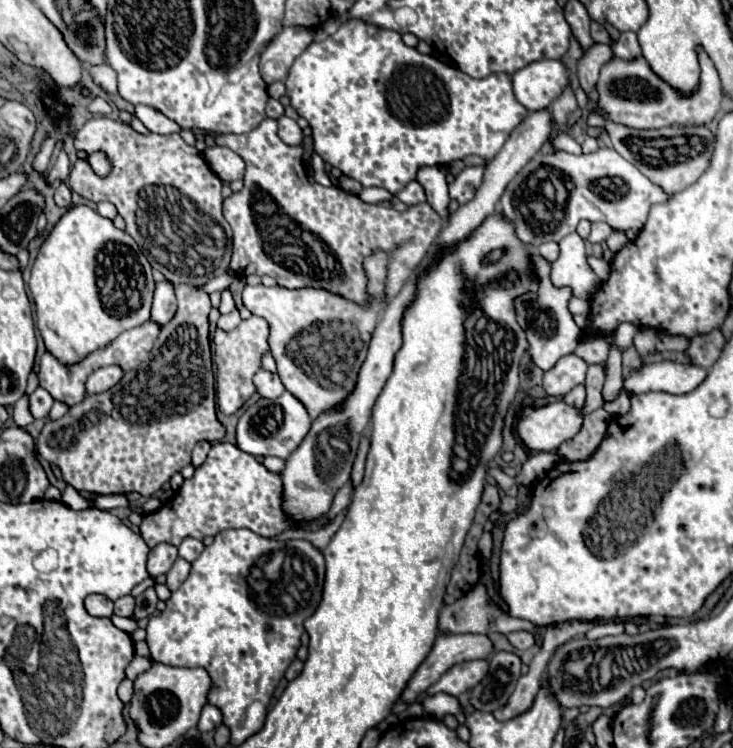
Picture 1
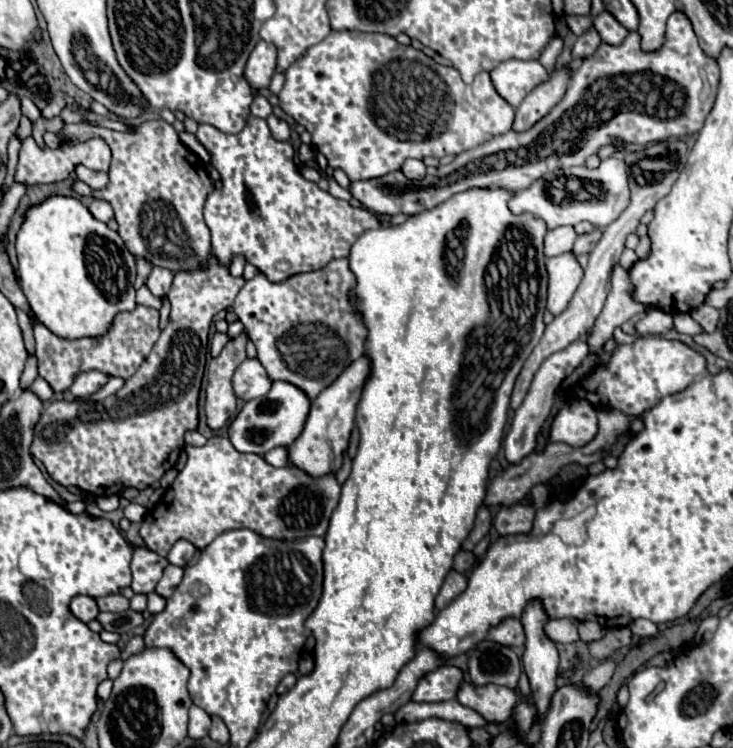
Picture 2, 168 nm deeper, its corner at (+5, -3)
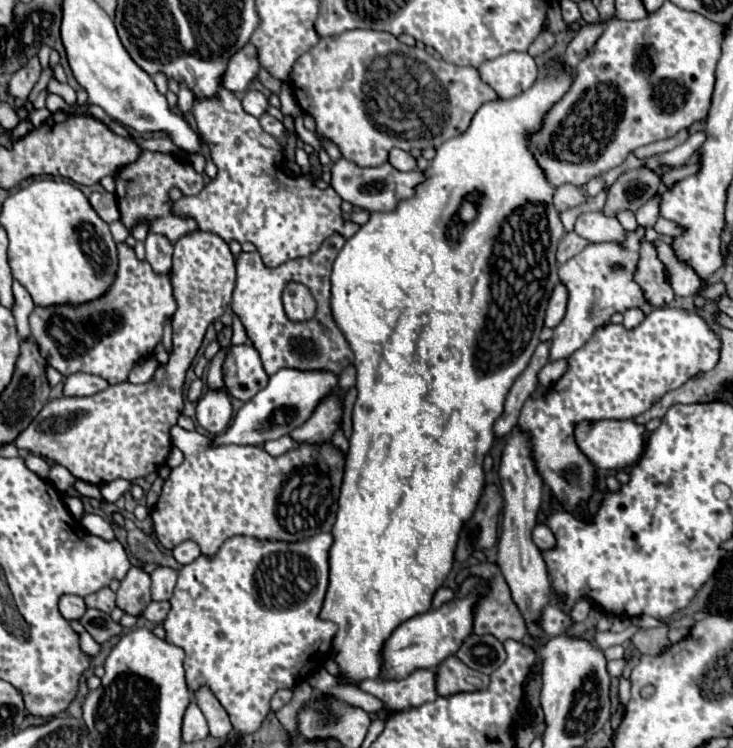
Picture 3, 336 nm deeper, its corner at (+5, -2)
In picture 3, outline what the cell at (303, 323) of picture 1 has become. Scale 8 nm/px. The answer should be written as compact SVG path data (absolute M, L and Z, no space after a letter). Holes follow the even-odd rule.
M332 234L322 242L322 246L304 258L294 258L276 268L264 266L258 252L240 252L236 258L236 286L232 294L232 310L242 320L248 338L258 350L266 374L276 374L280 368L296 368L296 370L330 370L340 374L342 368L354 362L354 354L336 322L330 318L330 266L338 256L338 250L344 246L346 238L340 234ZM296 280L304 284L316 304L316 316L310 322L290 322L282 310L282 290L286 282Z

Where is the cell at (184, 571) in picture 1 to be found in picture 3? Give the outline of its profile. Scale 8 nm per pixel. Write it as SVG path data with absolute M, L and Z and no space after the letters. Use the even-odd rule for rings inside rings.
M158 566L150 578L152 578L152 586L150 586L150 594L152 600L170 600L172 598L172 590L176 586L176 576L178 572L174 568L166 568L166 566Z

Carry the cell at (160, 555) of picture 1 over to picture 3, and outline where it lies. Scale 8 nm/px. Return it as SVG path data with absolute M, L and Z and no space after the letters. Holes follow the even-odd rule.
M132 566L116 592L116 606L124 614L140 616L150 602L150 576L138 566Z

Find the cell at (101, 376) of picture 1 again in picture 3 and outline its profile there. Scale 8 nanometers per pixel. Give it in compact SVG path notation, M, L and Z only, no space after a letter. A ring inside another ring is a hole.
M76 372L64 380L64 396L92 396L108 388L108 382L94 374Z

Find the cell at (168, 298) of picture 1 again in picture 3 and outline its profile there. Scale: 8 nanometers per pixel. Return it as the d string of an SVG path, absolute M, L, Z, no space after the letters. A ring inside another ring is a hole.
M148 232L146 240L146 260L158 274L168 274L170 272L170 262L172 262L172 244L166 236Z

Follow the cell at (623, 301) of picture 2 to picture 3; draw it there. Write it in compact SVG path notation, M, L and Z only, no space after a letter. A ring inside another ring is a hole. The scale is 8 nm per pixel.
M648 240L642 242L638 262L638 282L646 290L646 298L654 306L668 306L674 300L674 290L666 280L666 266L658 260L656 246Z

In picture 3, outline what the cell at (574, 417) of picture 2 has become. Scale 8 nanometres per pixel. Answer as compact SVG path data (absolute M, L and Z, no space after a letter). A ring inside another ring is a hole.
M602 420L602 422L582 422L576 426L576 438L580 450L602 470L622 470L640 460L644 452L644 424L634 420Z

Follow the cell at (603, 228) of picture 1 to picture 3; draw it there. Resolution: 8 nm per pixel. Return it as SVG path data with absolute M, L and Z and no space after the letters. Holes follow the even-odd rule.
M568 232L564 234L564 238L558 244L558 262L566 262L570 260L574 254L578 254L578 250L584 250L584 246L588 244L588 240L580 238L576 232Z

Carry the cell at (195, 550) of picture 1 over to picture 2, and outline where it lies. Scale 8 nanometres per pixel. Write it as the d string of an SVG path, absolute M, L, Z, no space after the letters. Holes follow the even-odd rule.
M180 539L180 541L176 541L174 547L170 549L170 553L168 553L168 561L170 561L172 565L186 567L186 563L194 559L194 555L196 555L196 547L194 547L190 541Z

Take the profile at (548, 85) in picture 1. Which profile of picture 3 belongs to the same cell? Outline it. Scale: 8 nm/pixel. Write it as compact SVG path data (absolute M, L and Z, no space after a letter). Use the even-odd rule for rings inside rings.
M508 52L494 60L482 62L478 66L482 82L486 82L500 98L514 98L514 94L520 94L522 90L528 90L534 84L534 78L538 78L538 68L534 58L528 52Z

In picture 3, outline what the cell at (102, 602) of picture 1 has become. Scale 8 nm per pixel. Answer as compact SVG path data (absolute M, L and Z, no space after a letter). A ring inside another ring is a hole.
M62 596L58 606L60 606L60 614L66 620L78 620L86 612L86 604L80 596Z

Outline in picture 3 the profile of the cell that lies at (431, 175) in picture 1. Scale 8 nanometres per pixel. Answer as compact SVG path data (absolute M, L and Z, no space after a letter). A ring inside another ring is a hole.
M392 148L392 150L390 150L388 162L390 162L396 170L400 170L400 172L416 170L416 160L414 160L408 152L404 152L404 150L400 150L400 148Z

